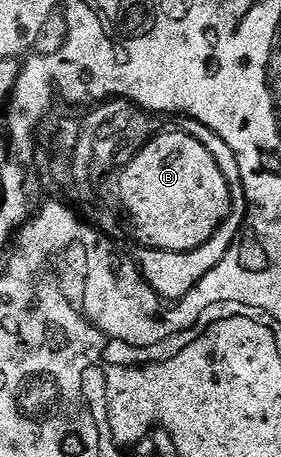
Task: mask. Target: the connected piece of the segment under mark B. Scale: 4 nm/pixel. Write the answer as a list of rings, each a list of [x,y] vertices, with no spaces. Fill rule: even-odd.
[[[172,129],[152,138],[126,165],[124,201],[128,202],[127,218],[136,222],[148,243],[193,251],[222,225],[228,191],[224,191],[224,179],[204,147],[196,147],[190,136]]]

